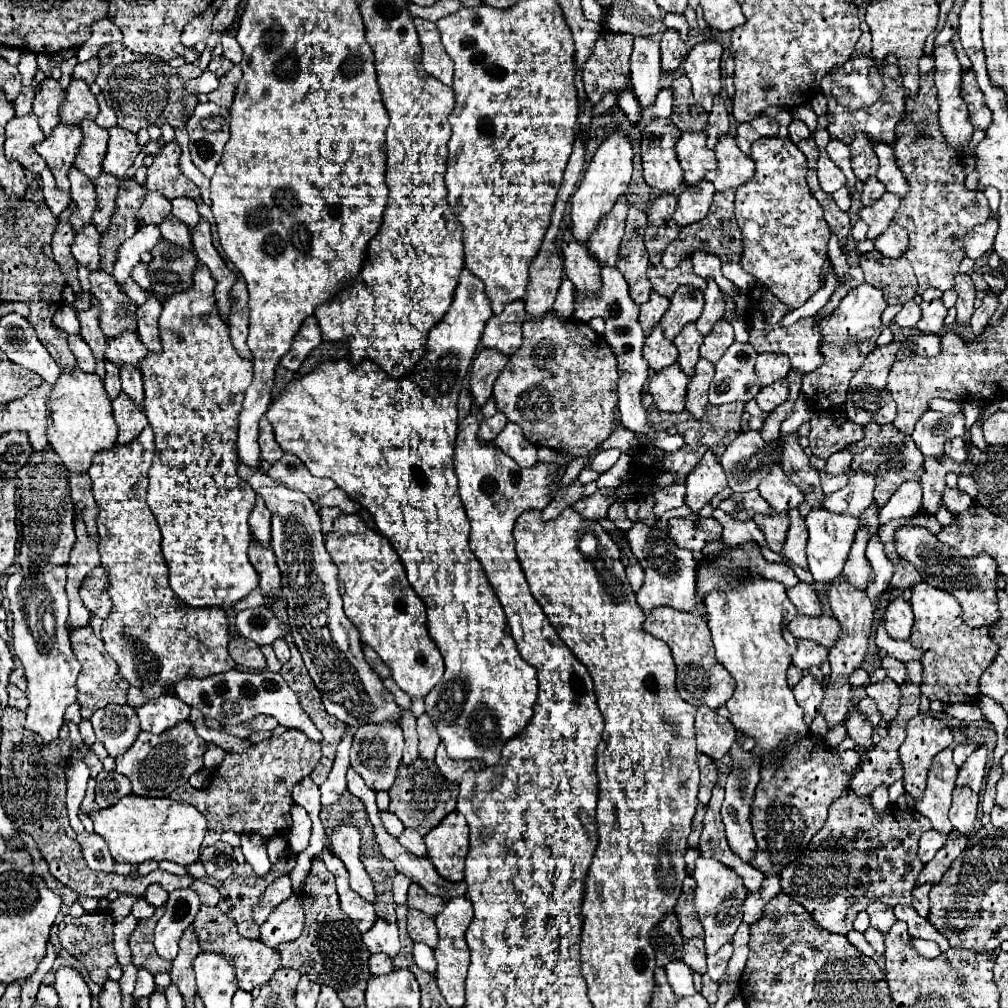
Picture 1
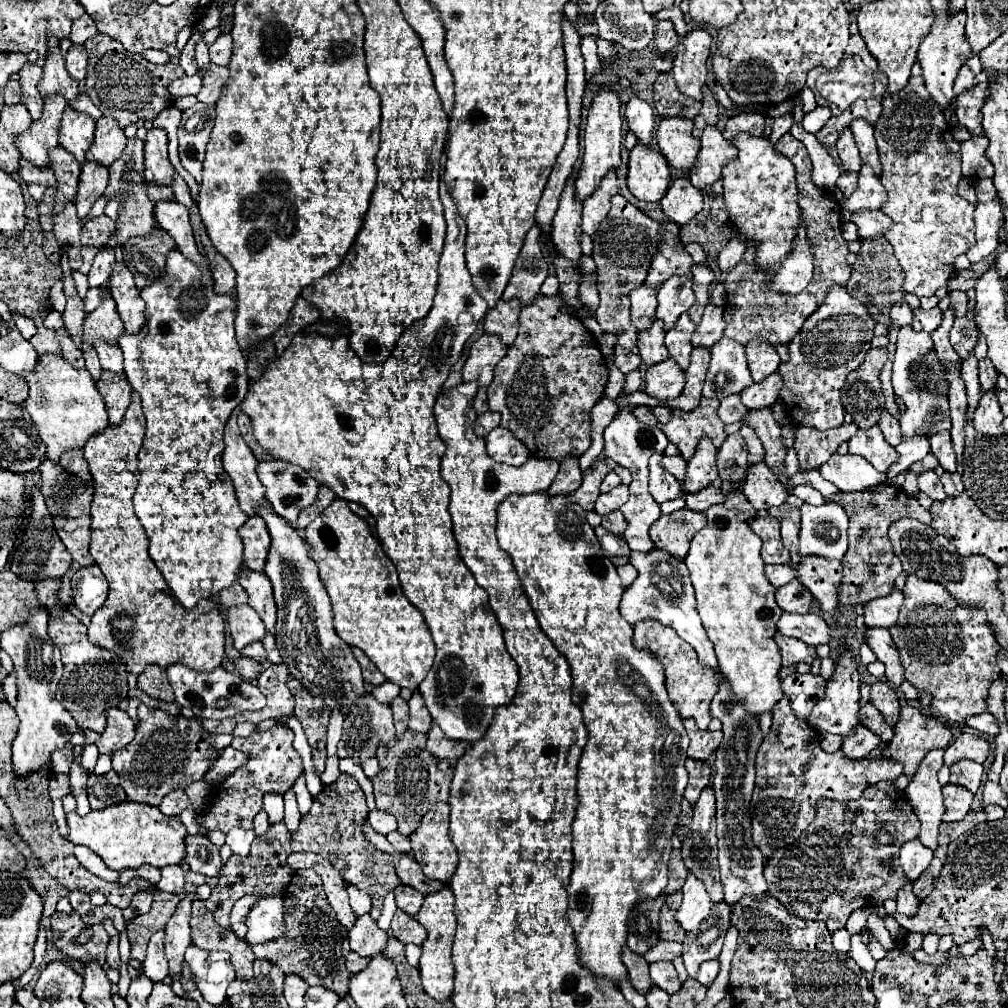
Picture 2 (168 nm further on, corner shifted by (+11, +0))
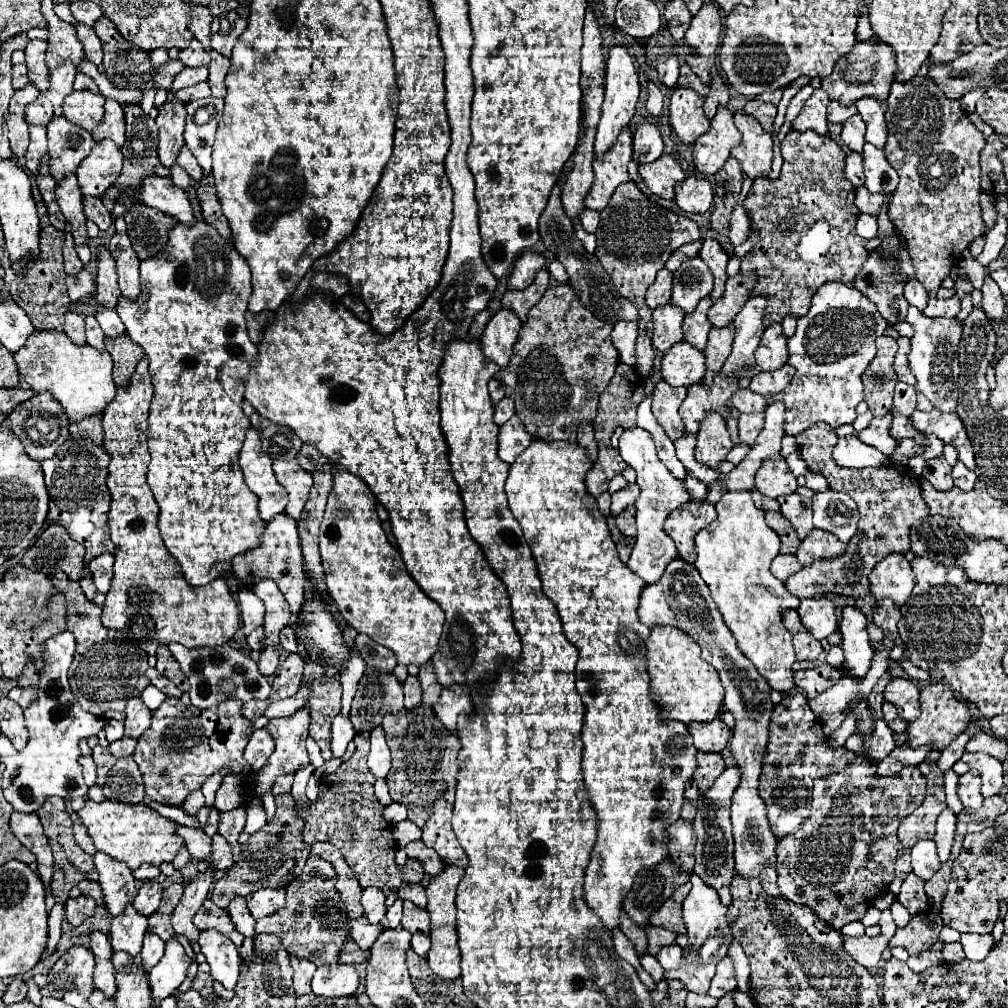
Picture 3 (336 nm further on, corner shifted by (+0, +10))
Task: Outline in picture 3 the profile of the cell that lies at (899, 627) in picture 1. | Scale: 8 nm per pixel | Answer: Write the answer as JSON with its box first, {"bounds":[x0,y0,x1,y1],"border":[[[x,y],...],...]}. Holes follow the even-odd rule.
{"bounds":[869,553,915,605],"border":[[[891,553],[875,565],[869,575],[869,583],[875,601],[889,597],[897,605],[903,605],[903,601],[907,601],[911,589],[915,587],[915,573],[905,555]]]}

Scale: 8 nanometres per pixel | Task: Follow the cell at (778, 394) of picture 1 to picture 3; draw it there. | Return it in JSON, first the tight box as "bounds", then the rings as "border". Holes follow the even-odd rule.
{"bounds":[749,365,795,397],"border":[[[783,365],[781,369],[769,371],[769,373],[761,371],[761,373],[757,373],[751,379],[749,389],[755,391],[755,393],[759,393],[759,395],[763,395],[763,397],[767,397],[767,395],[783,391],[789,385],[789,381],[791,381],[793,375],[795,375],[795,369],[791,365]]]}

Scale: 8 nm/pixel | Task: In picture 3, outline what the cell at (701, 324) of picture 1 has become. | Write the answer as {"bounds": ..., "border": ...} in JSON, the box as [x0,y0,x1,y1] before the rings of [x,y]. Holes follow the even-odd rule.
{"bounds":[699,237,729,301],"border":[[[707,237],[707,239],[703,239],[703,249],[701,249],[699,257],[707,263],[707,267],[711,269],[711,273],[715,277],[715,287],[711,291],[711,299],[717,301],[723,295],[723,289],[725,289],[725,281],[727,281],[725,269],[727,269],[729,255],[725,253],[725,249],[719,245],[717,239]]]}

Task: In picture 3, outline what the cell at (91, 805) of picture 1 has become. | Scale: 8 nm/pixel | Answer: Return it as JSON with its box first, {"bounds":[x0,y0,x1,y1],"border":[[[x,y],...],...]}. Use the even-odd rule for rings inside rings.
{"bounds":[93,745,117,787],"border":[[[101,745],[93,747],[93,759],[95,759],[95,765],[97,765],[96,784],[99,785],[99,787],[103,787],[107,771],[111,769],[111,765],[115,765],[117,759],[109,753],[107,747],[101,747]]]}

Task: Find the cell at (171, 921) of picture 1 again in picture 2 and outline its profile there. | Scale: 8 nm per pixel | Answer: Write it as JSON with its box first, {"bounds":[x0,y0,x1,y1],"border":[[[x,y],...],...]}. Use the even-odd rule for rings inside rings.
{"bounds":[142,931,168,983],"border":[[[156,931],[150,937],[146,959],[142,963],[142,971],[154,983],[160,983],[168,975],[168,961],[164,957],[164,931]]]}

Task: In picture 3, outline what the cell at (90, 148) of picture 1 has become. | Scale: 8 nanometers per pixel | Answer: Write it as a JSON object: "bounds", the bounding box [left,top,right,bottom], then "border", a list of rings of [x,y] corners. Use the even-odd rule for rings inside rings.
{"bounds":[63,91,105,131],"border":[[[73,91],[63,101],[63,115],[75,125],[93,131],[103,119],[103,105],[105,105],[105,97],[99,93]]]}

